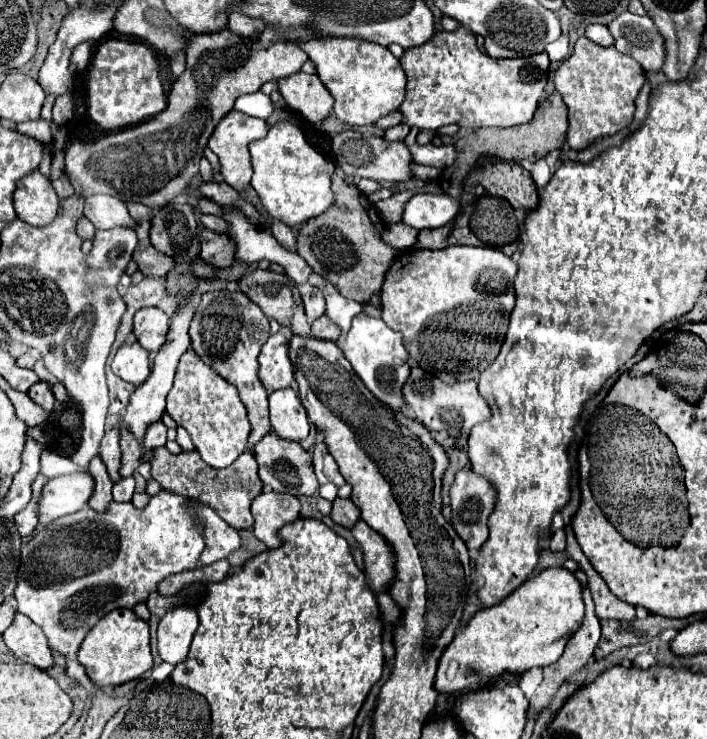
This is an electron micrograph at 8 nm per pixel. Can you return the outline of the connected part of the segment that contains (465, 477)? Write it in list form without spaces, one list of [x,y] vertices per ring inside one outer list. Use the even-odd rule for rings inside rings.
[[[469,466],[459,470],[455,476],[455,482],[451,486],[451,510],[453,510],[453,528],[457,530],[457,534],[463,538],[463,542],[469,548],[469,556],[471,560],[475,560],[479,556],[481,544],[485,544],[487,536],[489,536],[489,526],[487,520],[493,514],[493,504],[497,502],[497,490],[493,488],[493,484],[489,484],[489,480],[485,480],[485,476],[477,476]]]

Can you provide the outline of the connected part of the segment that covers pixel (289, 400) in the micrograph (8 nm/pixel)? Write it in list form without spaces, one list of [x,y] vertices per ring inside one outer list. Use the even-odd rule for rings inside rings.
[[[281,388],[269,394],[271,426],[285,440],[303,440],[309,434],[307,412],[293,388]]]

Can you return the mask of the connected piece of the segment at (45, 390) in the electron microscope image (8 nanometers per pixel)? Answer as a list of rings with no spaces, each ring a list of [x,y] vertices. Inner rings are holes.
[[[37,382],[37,384],[33,384],[33,388],[29,388],[27,394],[29,394],[29,398],[31,398],[35,404],[39,404],[47,414],[53,412],[55,396],[53,396],[53,392],[49,390],[49,386],[47,386],[45,382]]]

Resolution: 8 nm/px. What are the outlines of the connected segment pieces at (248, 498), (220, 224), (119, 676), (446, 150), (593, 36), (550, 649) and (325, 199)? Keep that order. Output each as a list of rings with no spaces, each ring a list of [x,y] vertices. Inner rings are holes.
[[[155,448],[153,458],[151,458],[151,476],[163,488],[189,496],[189,498],[195,498],[195,500],[203,502],[205,506],[213,508],[229,526],[233,526],[237,530],[253,526],[251,502],[261,492],[263,482],[259,480],[257,462],[253,458],[253,452],[249,452],[249,450],[243,452],[231,466],[217,470],[217,468],[211,468],[209,464],[205,464],[195,450],[171,454],[167,448]]]
[[[202,214],[201,222],[206,229],[216,233],[225,233],[229,225],[219,216]]]
[[[113,610],[103,616],[93,630],[89,630],[81,642],[77,660],[85,666],[87,676],[93,680],[93,684],[97,684],[97,688],[119,686],[141,678],[153,666],[149,650],[149,624],[137,618],[133,610]]]
[[[417,127],[410,129],[405,142],[407,148],[411,152],[411,158],[415,164],[423,164],[423,166],[435,166],[435,168],[447,168],[453,164],[457,152],[453,146],[433,146],[433,144],[417,144],[416,136],[419,133]]]
[[[591,24],[591,26],[587,26],[585,36],[589,40],[593,40],[595,44],[601,44],[601,46],[611,46],[613,44],[613,36],[609,34],[607,26],[603,26],[603,24]]]
[[[547,568],[533,578],[529,578],[525,584],[521,584],[517,590],[513,590],[505,600],[501,600],[493,608],[479,610],[465,628],[457,632],[453,642],[445,648],[445,654],[439,660],[437,676],[435,676],[435,690],[441,694],[453,694],[463,696],[467,692],[479,690],[481,680],[493,680],[493,676],[501,676],[501,672],[525,672],[529,668],[543,668],[553,664],[561,658],[563,648],[571,634],[581,626],[583,622],[583,598],[581,598],[581,584],[577,578],[565,570],[565,568]]]
[[[277,122],[265,138],[249,144],[253,178],[251,188],[257,192],[263,208],[287,226],[301,226],[307,220],[323,214],[333,204],[329,162],[307,140],[299,126]]]

